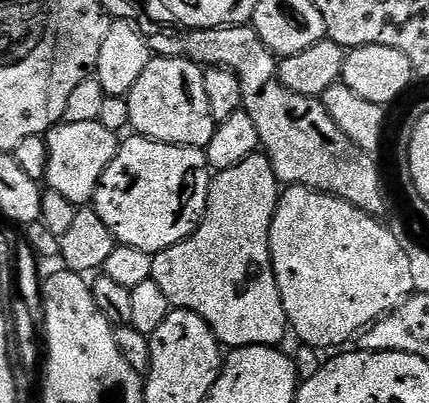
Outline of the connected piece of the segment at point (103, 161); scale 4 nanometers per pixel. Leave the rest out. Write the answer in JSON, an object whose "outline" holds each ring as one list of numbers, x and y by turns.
{"outline":[[63,121,50,128,44,138,48,149,45,186,61,193,67,201,72,201,75,205,89,204,100,185,100,177,104,177,108,165,116,157,120,146,119,132,104,129,104,125,98,121]]}

